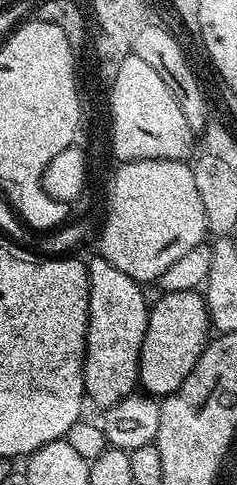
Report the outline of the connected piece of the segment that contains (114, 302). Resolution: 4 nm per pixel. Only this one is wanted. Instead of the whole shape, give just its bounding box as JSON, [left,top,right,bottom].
[83,255,149,407]

